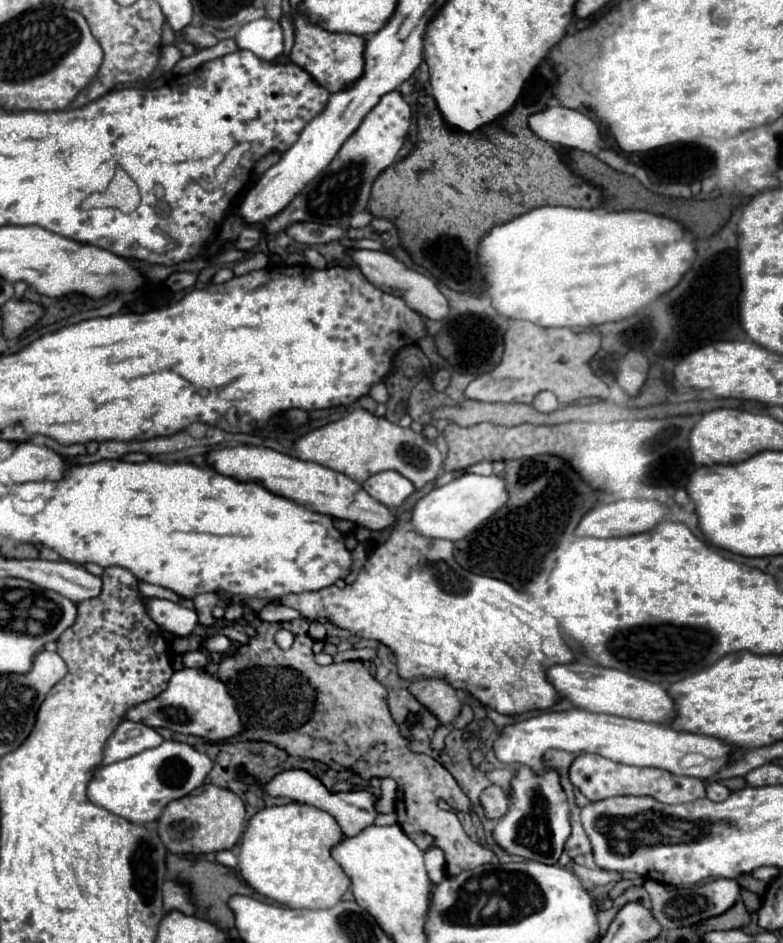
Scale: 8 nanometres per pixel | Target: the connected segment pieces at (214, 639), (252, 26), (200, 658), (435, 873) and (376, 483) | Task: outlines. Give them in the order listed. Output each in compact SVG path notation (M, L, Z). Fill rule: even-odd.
M218 634L218 636L210 636L210 638L206 638L206 640L204 640L204 648L210 650L210 652L228 654L228 652L232 650L232 642L230 642L226 636Z
M258 18L244 24L236 34L238 48L250 50L262 60L274 60L282 54L282 28L272 18Z
M196 650L196 652L188 652L188 654L184 654L184 666L188 666L188 668L204 670L204 668L208 668L208 664L210 664L210 658L208 658L202 650Z
M430 848L424 852L424 860L426 860L426 870L428 870L428 876L434 884L442 882L446 878L446 872L444 872L444 854L442 850L438 848Z
M392 470L370 476L362 486L374 500L386 504L388 508L398 508L414 492L412 482Z

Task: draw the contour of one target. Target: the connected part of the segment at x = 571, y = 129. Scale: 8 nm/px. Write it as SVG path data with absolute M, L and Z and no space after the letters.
M550 106L548 110L530 116L528 124L538 138L556 146L576 148L582 152L604 148L602 130L598 128L598 124L578 110Z

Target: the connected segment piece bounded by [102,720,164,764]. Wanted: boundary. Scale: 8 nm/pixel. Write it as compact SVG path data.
M122 720L120 726L116 728L116 732L106 742L102 764L120 762L122 758L130 758L134 754L140 754L142 750L160 746L162 740L164 738L154 728L150 728L146 724Z

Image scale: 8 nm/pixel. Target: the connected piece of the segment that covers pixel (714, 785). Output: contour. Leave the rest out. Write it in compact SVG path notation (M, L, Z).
M710 782L710 784L706 786L706 796L708 796L710 800L714 800L714 802L726 800L728 794L730 794L730 790L728 790L726 786L722 786L720 782Z

